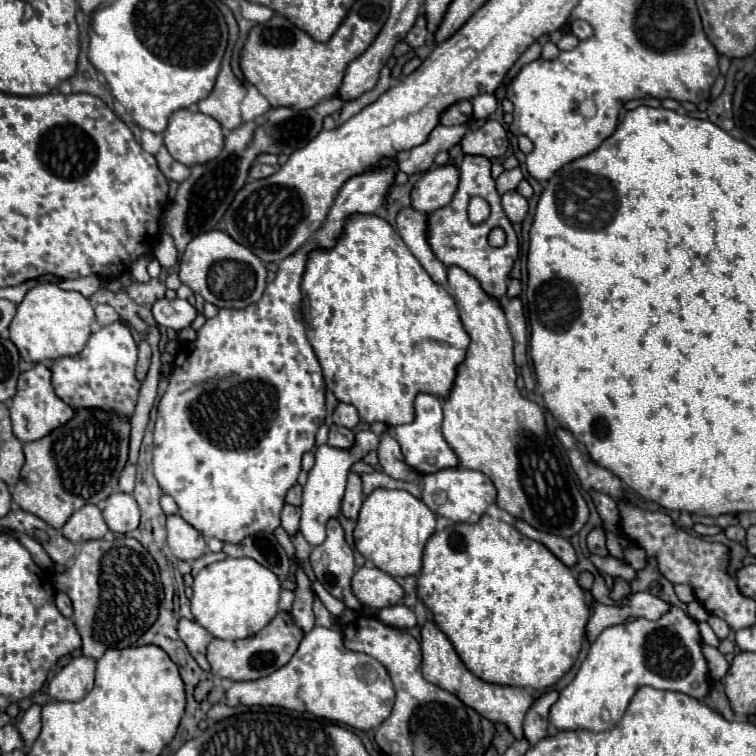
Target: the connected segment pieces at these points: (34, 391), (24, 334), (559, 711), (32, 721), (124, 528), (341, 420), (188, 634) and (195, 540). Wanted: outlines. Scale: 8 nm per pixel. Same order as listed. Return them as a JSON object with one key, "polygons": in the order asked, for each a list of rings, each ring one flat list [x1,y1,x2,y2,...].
{"polygons":[[[36,364,32,370,20,374,16,394,12,398,10,406,10,418,12,418,12,430,14,436,20,442,34,442,38,438,44,438,58,426,64,426,70,418,74,418,74,410,66,406,52,388,52,372,44,364]],[[38,284,28,290,24,300,18,304,16,316,10,324,10,340,26,362,36,364,42,360,56,360,78,354,84,348,94,322,94,308,88,298,78,292,64,292,54,284]],[[672,608,666,618,650,622,646,618,636,618,634,622,618,624,606,628,592,644,586,660,582,662,576,678,560,692,558,702,550,708,550,722,558,730,590,730,604,732,618,724,626,706,630,704,634,692,642,686,652,686,658,690,674,690,688,694,696,700,704,700,710,692,708,662,702,654,702,636,698,632,696,620,692,620,682,608]],[[30,706,24,712,24,716,18,724,18,732,24,740,24,746,30,748,34,744,34,740,38,738,38,734,40,734,40,706]],[[114,492,110,498,106,498,106,508,102,510,102,516,106,518,106,524,112,532,132,532,138,528,140,522,140,510,132,494]],[[340,402,338,408,332,414,332,422,338,424,338,426,344,426,344,428,354,430,358,426,358,412,356,412,356,408,352,404]],[[182,618,178,624,178,634,182,638,182,642,188,646,190,654,194,656,194,660,200,664,200,668,210,670,210,664,206,662,206,648,208,644,214,640,212,634,208,630,204,630,198,622,194,620,186,620]],[[170,514,166,518,166,530,168,530,168,546,176,558,196,560,206,552,204,536,194,526,190,526,182,516]]]}

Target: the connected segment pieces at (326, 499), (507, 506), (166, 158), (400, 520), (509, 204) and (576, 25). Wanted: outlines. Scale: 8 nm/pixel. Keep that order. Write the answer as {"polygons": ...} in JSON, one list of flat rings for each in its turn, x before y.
{"polygons":[[[370,430,358,432,356,434,356,444,350,450,338,450,338,448,332,448,328,444,318,446,318,450,316,450,316,464,308,472,308,482,304,486,302,506,300,506,300,510,302,510,300,532,304,534,304,538,308,540,310,546,318,546,318,544,324,542,324,538,326,538,326,522,340,514,340,504,342,504,342,498,344,498,346,478,350,474,350,466,354,462,358,462,366,452,378,450,378,446,380,446,380,438,374,432,370,432]],[[452,266,448,268,448,290,452,298,456,300,460,320,464,324,464,330,470,336,470,348,466,354,466,360,458,368,458,376,454,382,454,388,450,396,444,400,444,422,442,432,450,448,456,452,460,466,478,470,486,474,492,484,496,486,496,506,512,514,516,520,528,522,532,528,550,532,562,538,572,538,582,530,582,526,588,520,588,506,582,498,576,484,572,484,566,456,558,454,554,448,552,438,546,432,544,426,544,414,538,408,538,404,522,398,518,386,516,386,516,366,512,358,512,336,506,326,504,310,498,306,498,302,490,300,480,284,462,268]],[[162,146,160,152,156,154,156,160,158,160,158,166,160,166,162,174,164,174,168,180,184,182,184,180,190,176,190,168,184,166,184,164,180,164,180,162,176,162,176,160,168,154,168,150,166,150,164,146]],[[374,490,362,504,356,528,356,550,376,568,390,576,412,576,422,568,422,552,426,540,434,534,436,514,406,490]],[[516,190,506,192,502,196,502,208,504,208,506,216,510,218,510,222,522,222,528,212,528,200,524,196,520,196]],[[572,20,570,22,570,32,578,38,578,40,586,40,592,36,592,26,588,22,582,20]]]}

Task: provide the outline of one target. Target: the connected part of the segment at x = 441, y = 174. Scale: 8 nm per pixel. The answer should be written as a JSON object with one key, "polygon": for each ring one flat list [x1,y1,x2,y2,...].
{"polygon":[[440,166,428,170,412,188,412,208,422,214,430,214,444,208,458,188,458,170,452,166]]}

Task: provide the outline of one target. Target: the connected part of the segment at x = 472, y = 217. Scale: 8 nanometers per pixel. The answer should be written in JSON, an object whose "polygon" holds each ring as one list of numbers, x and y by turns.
{"polygon":[[472,198,470,200,470,206,468,206,468,220,478,226,482,224,486,218,490,216,490,206,484,198]]}

